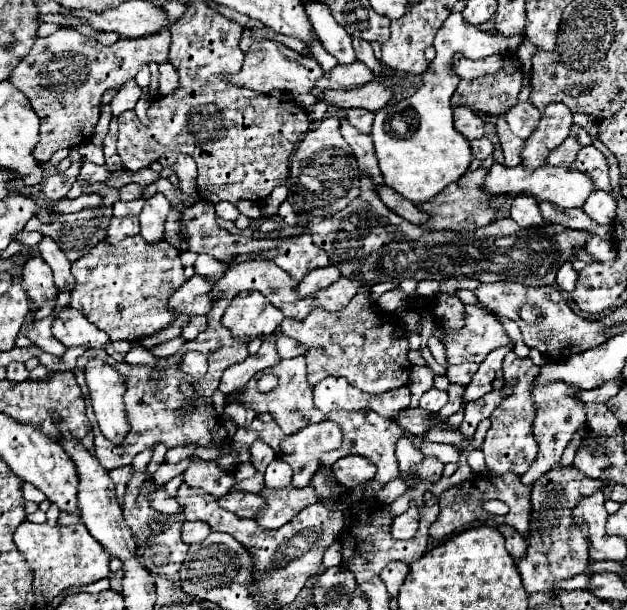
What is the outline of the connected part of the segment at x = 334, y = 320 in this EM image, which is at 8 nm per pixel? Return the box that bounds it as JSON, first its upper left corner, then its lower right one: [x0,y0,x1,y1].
[279,288,411,394]

